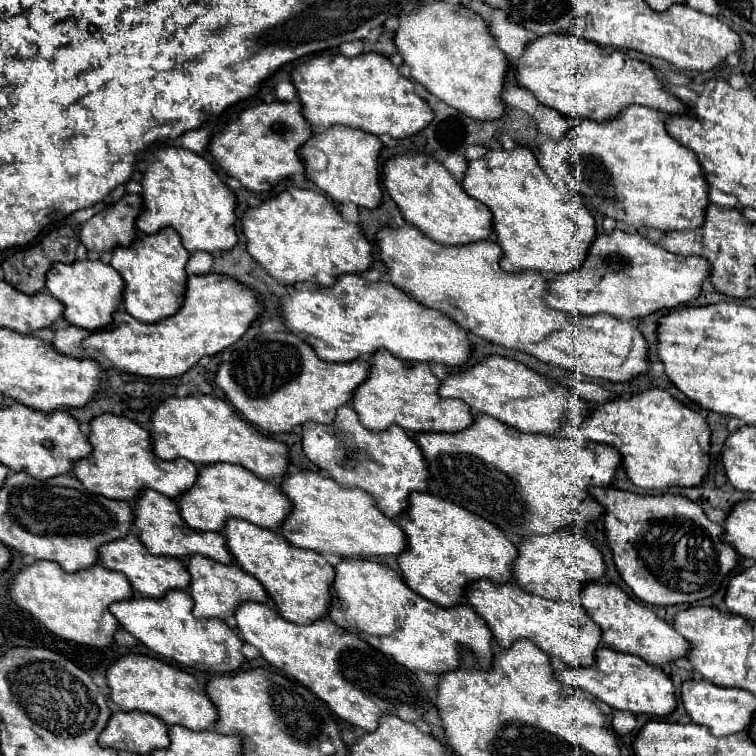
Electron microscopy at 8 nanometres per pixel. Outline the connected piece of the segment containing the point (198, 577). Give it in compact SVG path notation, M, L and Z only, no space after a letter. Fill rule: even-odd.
M192 556L188 560L188 572L192 576L190 596L194 598L194 616L198 616L198 618L222 618L224 620L228 616L234 616L236 608L242 602L250 602L250 600L266 602L268 600L264 586L236 564L224 566L220 562L206 560L202 556Z

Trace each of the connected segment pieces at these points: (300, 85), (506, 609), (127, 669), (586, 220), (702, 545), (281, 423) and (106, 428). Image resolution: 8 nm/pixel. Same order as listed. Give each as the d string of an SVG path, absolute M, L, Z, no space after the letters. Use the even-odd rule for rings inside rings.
M370 52L370 54L360 54L354 58L348 58L342 54L334 54L334 58L330 54L314 56L310 62L302 64L302 74L298 70L292 74L292 80L304 104L304 116L312 124L314 132L324 132L330 126L342 124L342 126L376 134L376 136L390 134L392 138L410 138L422 132L434 120L434 112L428 106L428 102L414 92L414 82L402 76L398 68L390 62L390 58L382 54Z
M490 580L470 584L466 590L466 600L486 620L488 628L494 634L494 640L504 650L510 648L518 638L528 638L548 656L556 656L572 668L590 668L596 664L596 648L600 644L602 630L586 614L584 608L562 600L544 600L540 596L524 592L514 582L492 584Z
M138 654L122 656L106 670L106 678L110 686L110 700L122 710L148 712L164 720L168 726L180 724L196 732L210 730L210 726L214 726L218 720L218 710L210 702L206 690L198 684L198 680L186 670L158 658Z
M528 148L488 150L484 154L484 158L468 162L468 170L466 170L462 188L466 190L468 196L480 200L482 204L486 204L490 208L490 212L494 216L496 242L504 250L504 258L500 260L500 264L506 272L536 270L536 272L564 274L564 272L578 270L582 266L582 262L586 260L588 248L596 234L592 214L574 196L573 190L568 190L564 186L556 186L550 182L550 178L542 172L534 154Z
M590 488L590 494L606 510L604 532L622 580L646 604L676 606L704 600L738 564L736 550L722 542L724 528L710 522L704 510L684 496L638 496L616 488Z
M292 332L258 334L248 346L252 346L250 352L218 368L216 384L246 422L270 434L290 432L304 422L332 424L336 410L352 400L352 392L370 374L370 362L362 358L348 364L320 360L314 348Z
M102 414L94 418L90 426L92 426L90 444L94 446L94 452L92 456L78 460L72 470L74 476L90 492L112 500L136 500L136 496L140 496L142 490L152 488L176 500L194 486L198 478L198 466L188 460L176 460L176 462L160 460L152 450L152 438L148 430L144 430L134 420L114 414Z

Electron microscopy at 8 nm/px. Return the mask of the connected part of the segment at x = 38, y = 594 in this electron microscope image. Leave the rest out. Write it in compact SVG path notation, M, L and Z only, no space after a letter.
M44 560L18 572L10 586L10 594L20 608L28 610L56 636L94 648L106 648L114 644L114 634L120 630L120 624L108 606L114 602L132 600L136 592L122 572L108 570L102 564L68 574L60 568L60 564Z

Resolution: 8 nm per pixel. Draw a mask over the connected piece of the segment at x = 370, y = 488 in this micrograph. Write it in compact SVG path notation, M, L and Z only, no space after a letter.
M346 406L346 416L336 418L336 436L330 436L332 430L302 430L302 448L304 454L312 464L316 464L320 470L328 472L332 480L336 480L344 488L360 488L368 494L372 494L378 502L378 508L388 518L398 518L402 512L408 510L408 498L412 492L428 492L428 464L422 456L420 446L400 428L392 426L390 432L368 432L362 424L358 414L352 406Z

